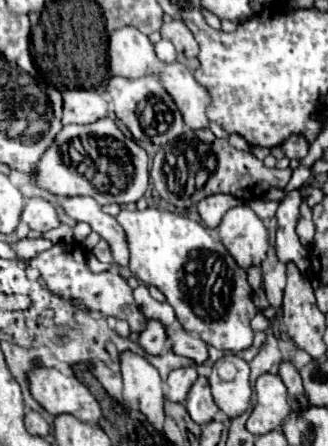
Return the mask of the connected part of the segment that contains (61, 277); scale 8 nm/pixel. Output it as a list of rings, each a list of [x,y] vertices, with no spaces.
[[[56,243],[48,251],[36,255],[30,265],[34,265],[40,271],[42,281],[46,283],[46,289],[52,293],[72,299],[72,301],[82,301],[90,311],[100,311],[106,317],[116,317],[116,319],[128,319],[130,317],[130,305],[134,303],[132,289],[126,283],[126,279],[120,277],[116,269],[104,271],[104,273],[92,273],[86,265],[84,251],[78,243]]]

